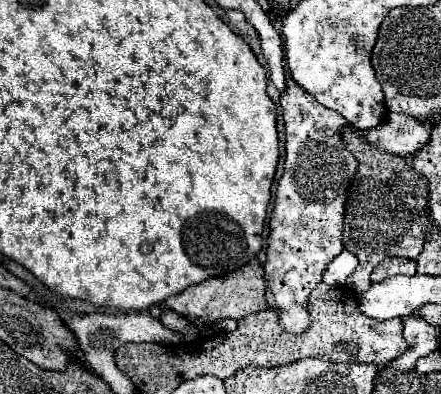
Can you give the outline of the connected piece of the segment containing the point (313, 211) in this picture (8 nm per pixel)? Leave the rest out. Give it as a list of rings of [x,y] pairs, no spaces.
[[[286,77],[280,105],[286,123],[286,161],[270,219],[268,259],[264,265],[266,302],[268,308],[278,310],[284,330],[300,334],[310,326],[308,297],[312,289],[322,281],[322,273],[330,261],[344,249],[342,227],[346,219],[346,199],[350,183],[358,173],[358,161],[342,139],[348,121],[314,101],[292,77]]]

